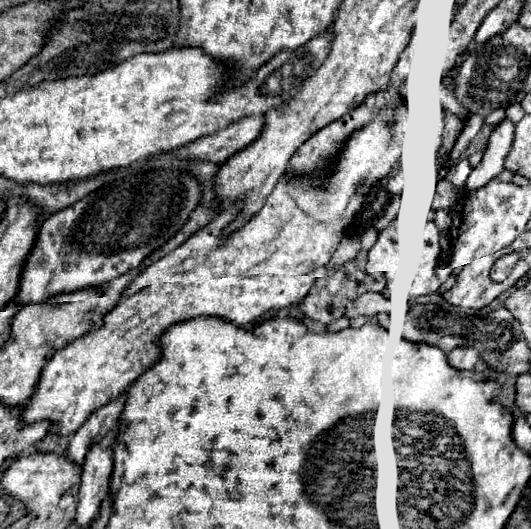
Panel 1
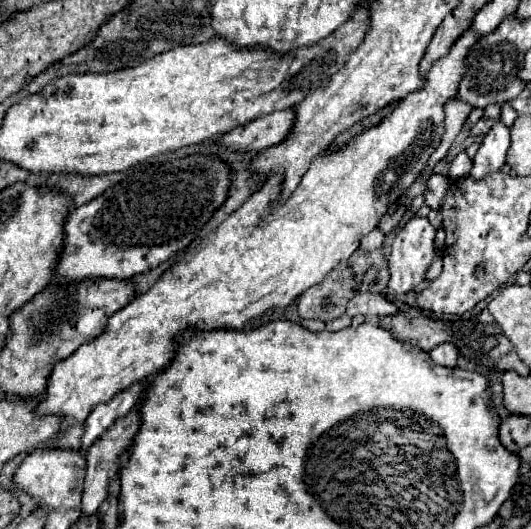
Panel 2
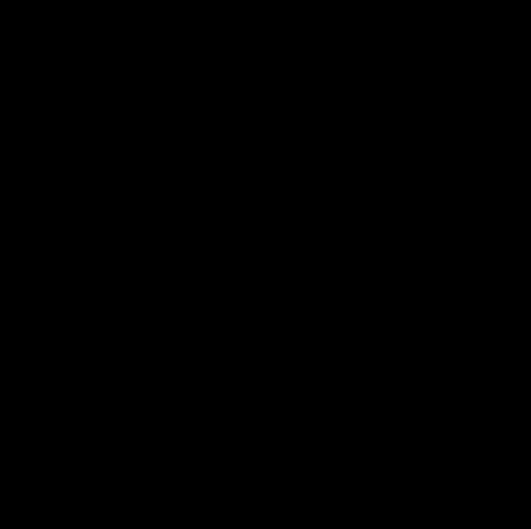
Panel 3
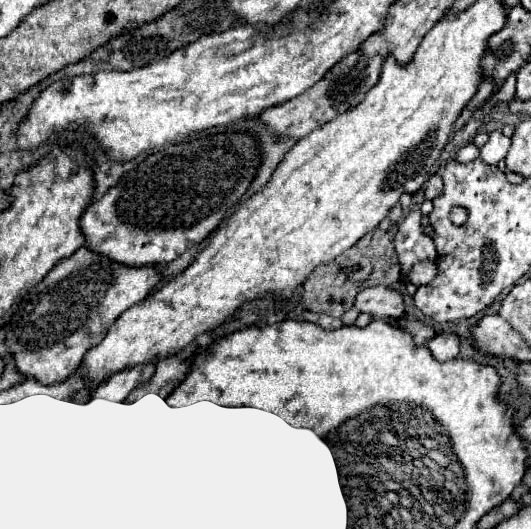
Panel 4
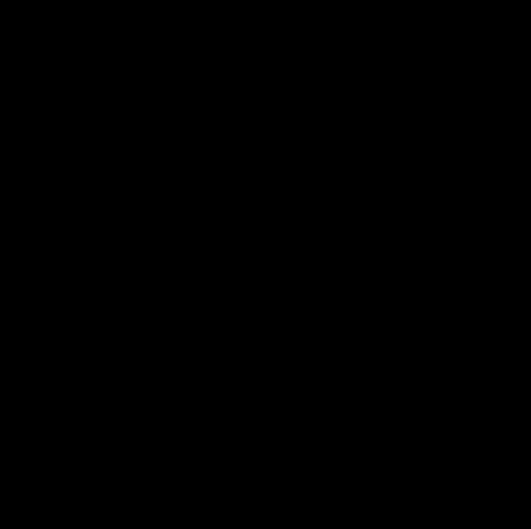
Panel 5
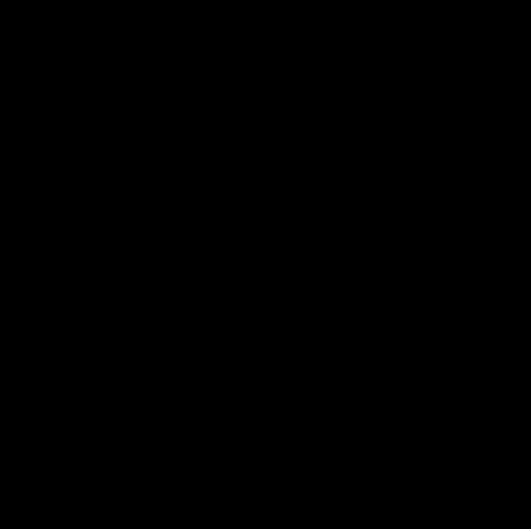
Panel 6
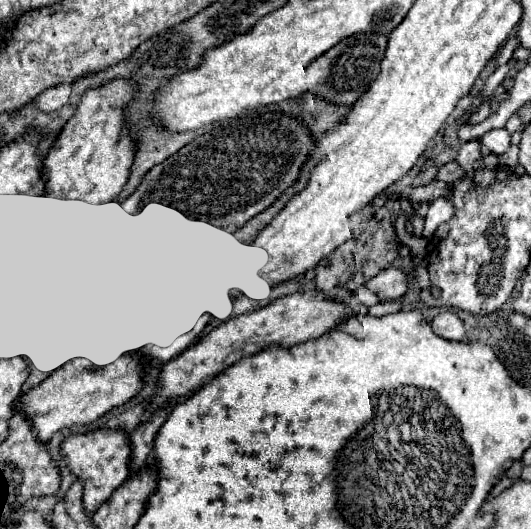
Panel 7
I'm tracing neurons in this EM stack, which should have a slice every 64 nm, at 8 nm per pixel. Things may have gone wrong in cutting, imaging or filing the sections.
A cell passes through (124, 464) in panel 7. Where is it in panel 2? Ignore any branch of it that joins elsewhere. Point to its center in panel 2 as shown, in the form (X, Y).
(55, 478)

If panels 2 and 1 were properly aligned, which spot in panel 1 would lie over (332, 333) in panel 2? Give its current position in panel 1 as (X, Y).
(339, 331)

